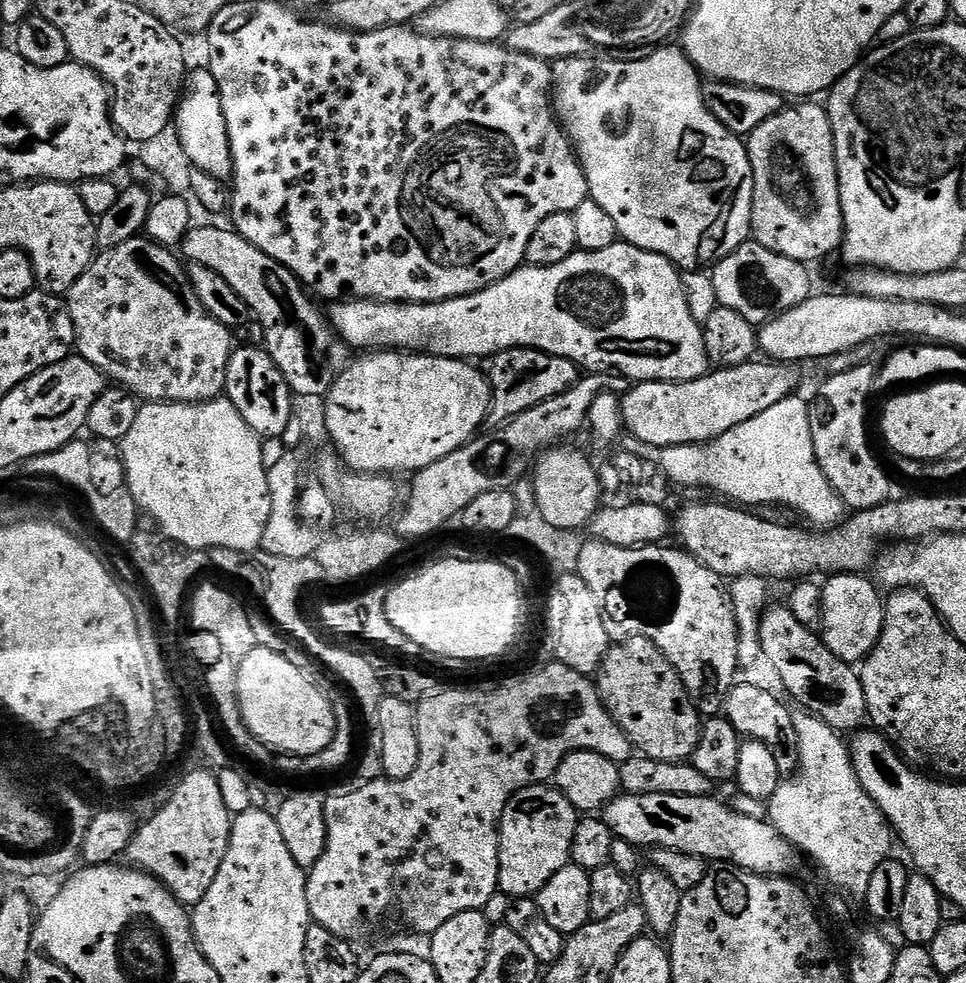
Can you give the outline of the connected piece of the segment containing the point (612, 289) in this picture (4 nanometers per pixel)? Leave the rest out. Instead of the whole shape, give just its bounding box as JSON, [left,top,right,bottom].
[326,242,710,383]

